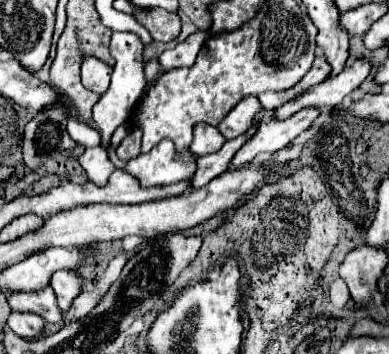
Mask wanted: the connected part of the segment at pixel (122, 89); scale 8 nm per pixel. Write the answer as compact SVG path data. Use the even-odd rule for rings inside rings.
M132 31L112 33L110 53L116 59L112 83L110 83L108 91L100 97L100 101L94 105L94 115L92 115L100 129L100 135L102 135L102 147L108 147L110 137L116 131L116 127L122 125L124 121L128 121L128 117L132 115L132 109L134 109L136 101L140 99L140 93L146 85L146 77L144 77L144 69L142 69L142 49L144 49L144 45L136 33L132 33Z

